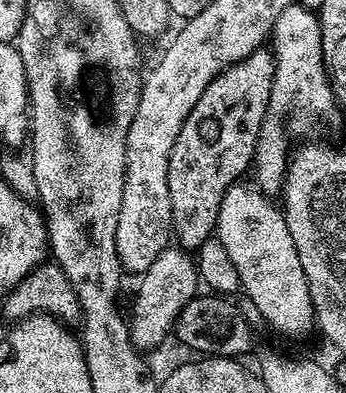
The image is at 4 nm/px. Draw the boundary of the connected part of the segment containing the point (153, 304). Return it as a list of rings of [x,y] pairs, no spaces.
[[[167,247],[141,274],[139,281],[128,324],[133,345],[140,351],[147,351],[146,349],[154,349],[162,344],[166,337],[169,338],[180,311],[197,296],[200,278],[195,260],[184,249]]]

